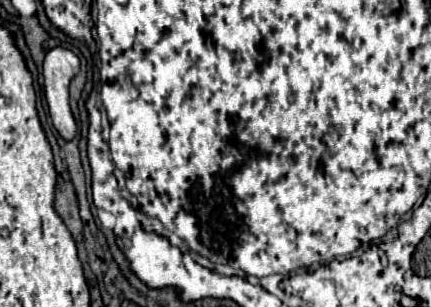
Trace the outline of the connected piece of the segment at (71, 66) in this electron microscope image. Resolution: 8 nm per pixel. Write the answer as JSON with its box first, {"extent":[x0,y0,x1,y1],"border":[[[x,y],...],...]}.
{"extent":[45,48,79,140],"border":[[[53,48],[45,56],[45,96],[51,112],[51,120],[65,140],[75,136],[75,120],[69,108],[69,82],[79,72],[79,58],[65,48]]]}

